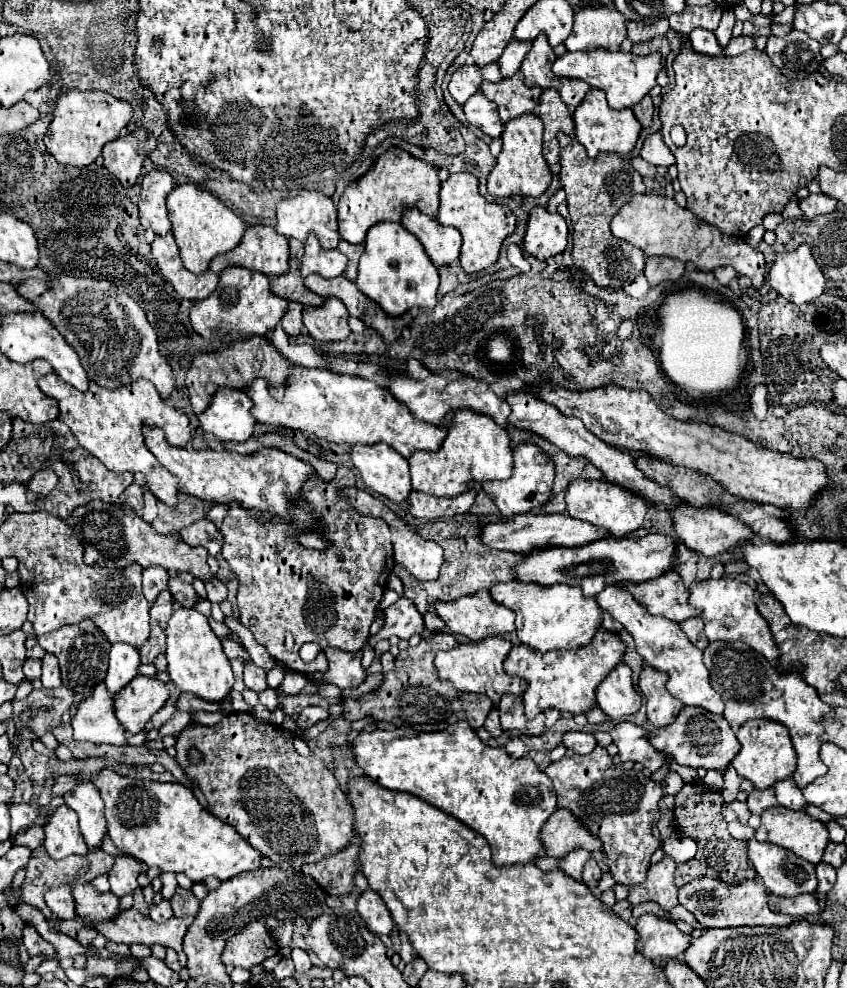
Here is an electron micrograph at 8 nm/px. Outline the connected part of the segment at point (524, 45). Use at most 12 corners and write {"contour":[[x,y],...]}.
{"contour":[[512,38],[498,60],[504,78],[520,70],[532,42]]}

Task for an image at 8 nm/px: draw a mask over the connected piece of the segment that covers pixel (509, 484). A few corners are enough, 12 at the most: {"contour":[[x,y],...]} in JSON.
{"contour":[[538,446],[514,448],[514,474],[486,482],[504,516],[544,506],[554,462]]}

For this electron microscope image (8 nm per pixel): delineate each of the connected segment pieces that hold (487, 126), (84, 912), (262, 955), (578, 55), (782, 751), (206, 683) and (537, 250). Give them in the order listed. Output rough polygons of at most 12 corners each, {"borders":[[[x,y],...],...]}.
{"borders":[[[482,92],[464,104],[466,118],[490,138],[504,124],[498,108]],[[92,884],[72,886],[76,912],[86,924],[114,920],[118,898]],[[264,920],[228,940],[224,964],[250,970],[276,952]],[[592,50],[556,58],[558,78],[604,90],[614,110],[656,86],[660,54]],[[746,722],[732,766],[758,790],[794,774],[788,730]],[[174,610],[166,626],[172,684],[220,702],[230,660],[204,614]],[[544,208],[530,212],[524,250],[538,260],[562,254],[568,224]]]}

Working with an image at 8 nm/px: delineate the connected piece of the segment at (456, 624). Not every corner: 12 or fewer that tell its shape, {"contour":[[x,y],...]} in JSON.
{"contour":[[486,590],[436,612],[472,642],[514,632],[514,612]]}

